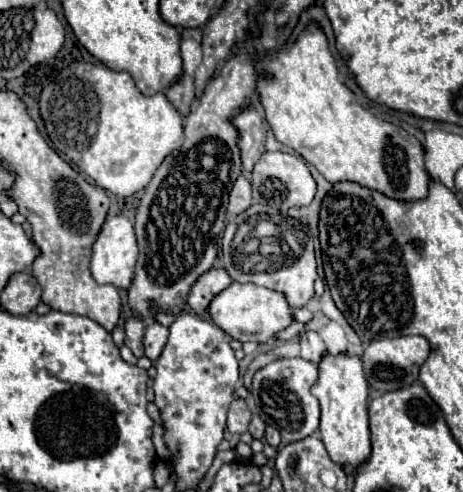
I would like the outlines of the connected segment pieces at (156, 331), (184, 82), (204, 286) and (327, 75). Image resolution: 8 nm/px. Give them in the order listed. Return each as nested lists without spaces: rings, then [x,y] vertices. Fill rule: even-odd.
[[[153,322],[147,326],[145,330],[145,338],[143,338],[143,344],[145,344],[145,356],[155,362],[163,350],[163,346],[167,344],[167,336],[169,336],[169,330],[165,326],[161,326],[159,322]]]
[[[183,76],[177,84],[173,84],[169,90],[165,90],[165,96],[181,116],[187,116],[189,108],[191,108],[191,102],[195,100],[193,80],[189,76]]]
[[[211,268],[209,272],[205,272],[205,276],[201,276],[201,280],[197,280],[197,284],[193,284],[191,292],[189,292],[189,300],[187,304],[191,306],[191,310],[199,316],[203,316],[209,310],[211,300],[223,292],[225,288],[229,288],[233,280],[229,278],[229,274],[223,268]]]
[[[311,22],[291,48],[259,60],[257,70],[273,76],[273,80],[259,76],[257,86],[275,138],[313,164],[325,180],[357,182],[403,202],[427,198],[433,176],[425,166],[421,142],[403,128],[375,118],[353,98],[353,92],[339,82],[335,58],[317,24]]]

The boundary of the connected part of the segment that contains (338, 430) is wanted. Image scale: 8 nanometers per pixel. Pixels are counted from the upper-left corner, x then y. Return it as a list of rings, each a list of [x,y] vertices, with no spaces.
[[[325,354],[319,362],[319,380],[311,388],[311,392],[321,404],[319,438],[325,444],[331,460],[341,468],[351,466],[353,472],[357,472],[357,468],[365,464],[371,456],[369,424],[367,424],[369,386],[361,368],[361,360],[349,354],[341,356]]]

